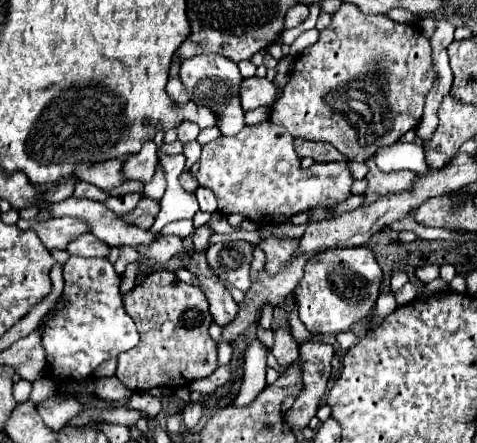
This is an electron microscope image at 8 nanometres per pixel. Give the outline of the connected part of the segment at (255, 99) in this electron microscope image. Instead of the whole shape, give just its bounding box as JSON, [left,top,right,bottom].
[240,77,276,109]

